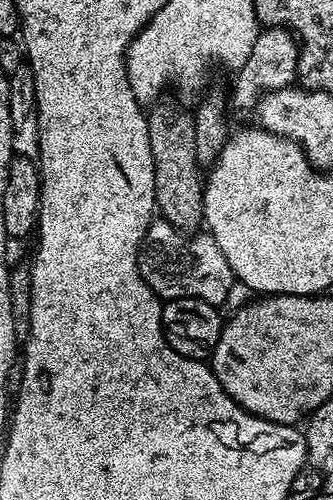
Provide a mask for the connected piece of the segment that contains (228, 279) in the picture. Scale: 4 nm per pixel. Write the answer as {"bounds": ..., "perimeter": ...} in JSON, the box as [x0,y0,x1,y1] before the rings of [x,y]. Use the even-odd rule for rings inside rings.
{"bounds":[139,217,237,305],"perimeter":[[[162,217],[156,218],[147,228],[139,253],[139,272],[156,296],[163,301],[203,299],[207,303],[221,305],[225,297],[229,297],[229,291],[237,281],[225,253],[221,253],[217,241],[210,234],[184,233]]]}

